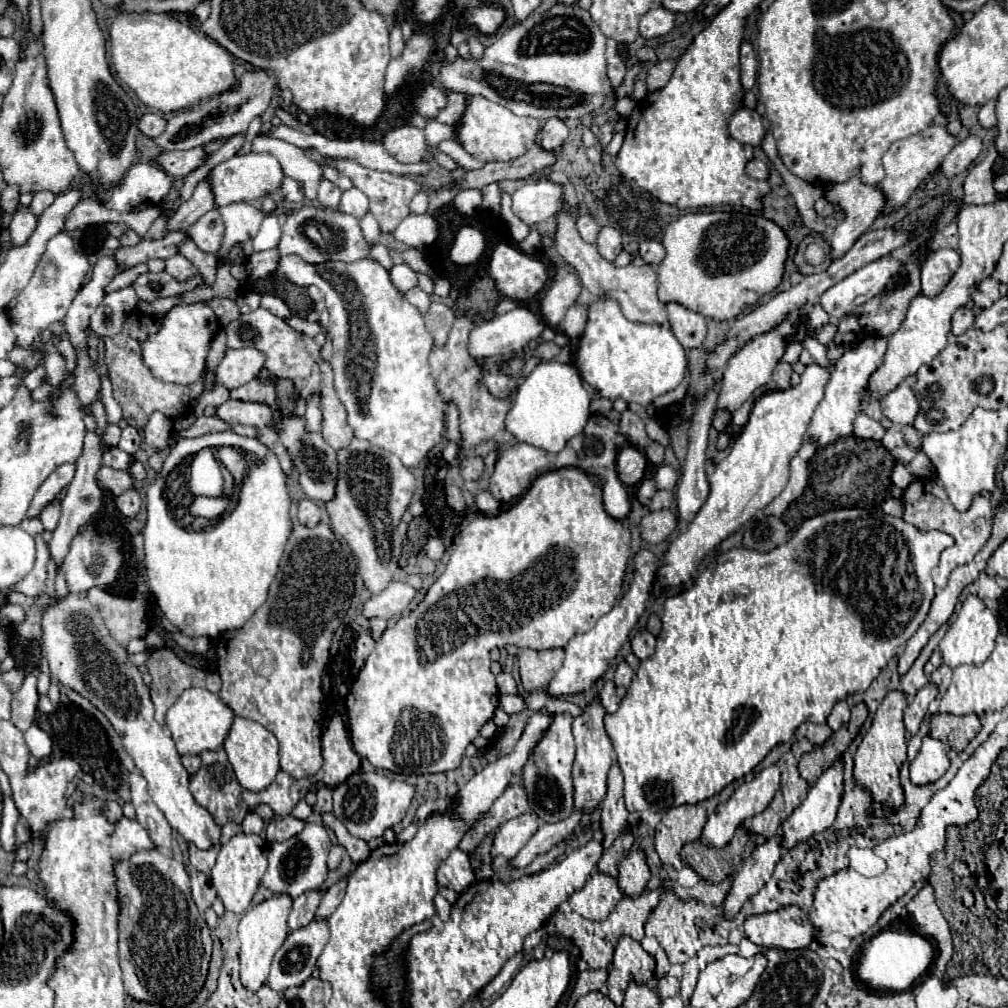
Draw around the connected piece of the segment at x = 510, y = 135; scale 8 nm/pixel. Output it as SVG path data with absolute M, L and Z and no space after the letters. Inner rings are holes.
M474 96L472 104L466 108L460 124L458 124L458 138L462 142L462 148L480 158L482 162L502 160L508 162L512 158L522 156L530 146L534 146L534 136L540 130L540 122L536 118L520 118L506 110L506 106L500 106L496 102L490 102L482 96Z

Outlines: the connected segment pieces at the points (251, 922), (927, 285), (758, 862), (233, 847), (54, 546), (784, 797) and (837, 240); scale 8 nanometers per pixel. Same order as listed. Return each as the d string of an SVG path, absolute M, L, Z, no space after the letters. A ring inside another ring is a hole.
M288 894L274 896L270 900L260 902L258 906L252 906L240 920L238 926L238 938L240 938L240 980L242 984L256 992L268 978L268 970L272 964L272 958L276 950L282 946L286 940L286 918L292 908L292 898Z
M936 250L924 258L922 264L922 294L934 298L950 282L960 266L960 254L956 250Z
M778 836L758 846L752 856L742 862L742 866L732 876L730 892L722 904L722 912L726 914L726 918L734 918L744 906L744 902L750 900L770 880L774 866L780 860L780 854L782 846Z
M236 834L230 838L218 852L218 860L212 868L212 880L218 890L218 898L224 902L224 908L236 914L242 914L250 902L258 884L266 872L266 856L268 856L268 842L262 840L258 834Z
M94 462L76 464L76 476L68 484L68 494L62 500L60 522L50 540L50 556L56 564L62 564L74 534L90 522L102 506L102 490L96 484L96 472L98 464Z
M809 741L804 743L794 744L794 750L786 752L780 758L780 762L778 762L781 772L780 789L772 802L770 802L770 806L762 814L758 814L758 816L751 817L745 821L744 826L747 831L761 834L766 838L776 836L782 822L806 798L808 784L800 778L798 762L804 752L813 750L813 744Z
M852 178L844 184L824 188L824 198L830 204L840 206L846 212L846 220L836 226L836 230L832 234L832 240L830 240L832 258L842 258L854 246L854 242L872 226L872 222L882 214L882 206L886 206L886 196L876 186L866 186L866 184L860 184L860 180Z

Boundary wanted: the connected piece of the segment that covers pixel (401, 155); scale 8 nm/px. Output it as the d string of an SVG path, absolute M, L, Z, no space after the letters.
M410 124L390 130L384 138L384 146L400 162L420 162L428 152L424 130Z

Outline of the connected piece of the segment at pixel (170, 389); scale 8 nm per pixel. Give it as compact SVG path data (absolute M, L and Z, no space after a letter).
M132 312L126 318L124 328L122 328L120 334L116 334L112 338L104 338L106 366L108 366L108 374L110 374L112 386L114 386L114 398L122 406L126 422L130 426L138 428L138 430L146 426L150 414L156 412L156 410L166 414L168 418L174 418L174 420L180 418L180 416L186 416L190 404L194 402L194 398L200 396L202 390L204 390L204 380L198 380L198 382L194 382L190 386L178 386L178 384L160 382L158 378L154 378L150 374L150 370L142 362L142 348L140 346L158 328L160 328L160 322L156 318L152 318L148 314L142 314L142 312Z

